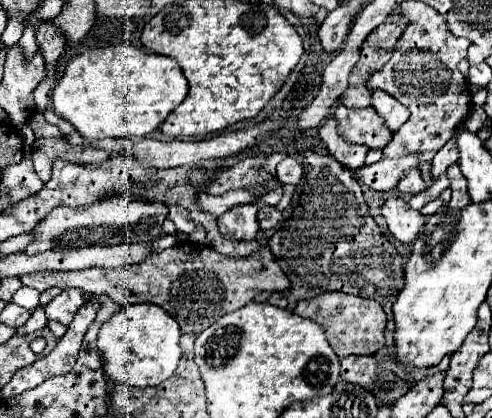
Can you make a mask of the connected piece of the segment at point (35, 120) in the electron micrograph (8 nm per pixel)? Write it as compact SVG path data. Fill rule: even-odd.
M43 113L31 115L31 119L27 121L27 125L33 129L35 137L61 137L61 139L65 139L65 135L61 135L59 127L49 125L49 123L43 119Z

